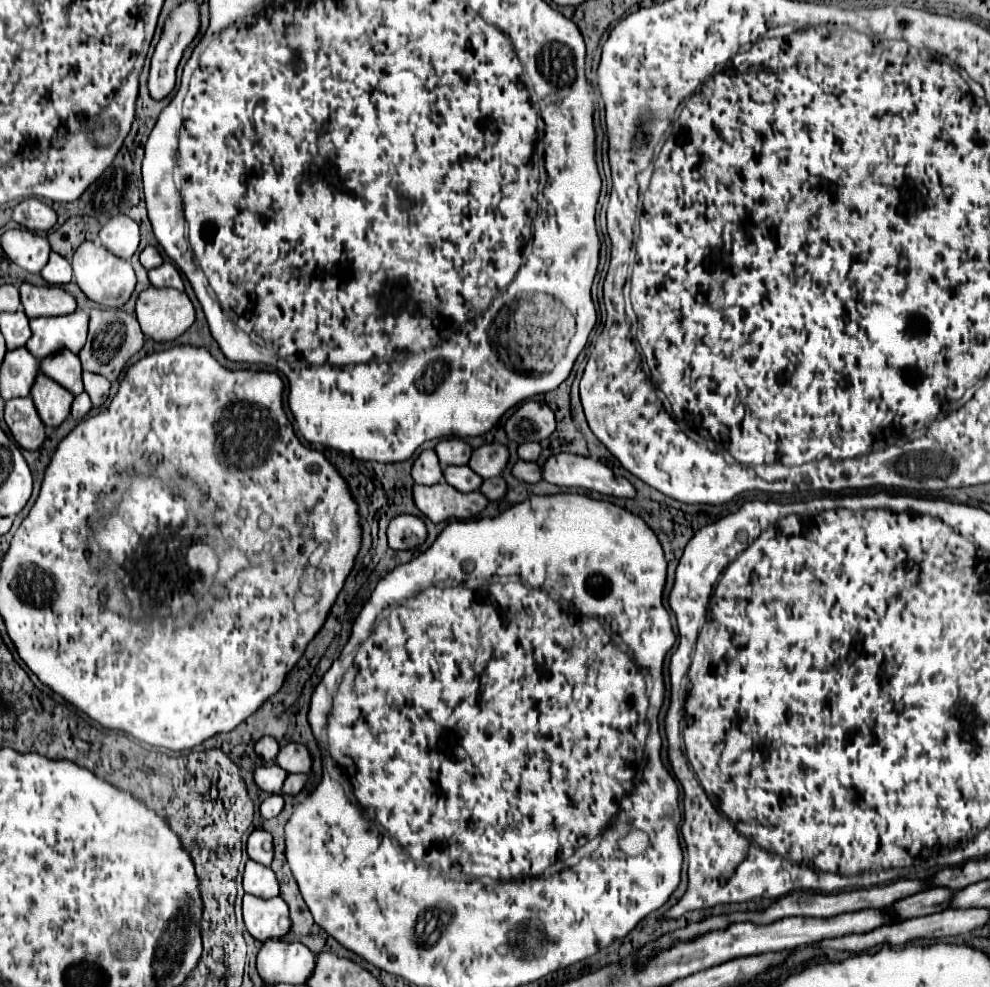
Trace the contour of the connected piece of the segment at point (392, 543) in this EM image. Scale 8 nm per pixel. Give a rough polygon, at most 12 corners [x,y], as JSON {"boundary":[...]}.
{"boundary":[[399,515],[389,523],[391,549],[413,549],[427,537],[415,515]]}

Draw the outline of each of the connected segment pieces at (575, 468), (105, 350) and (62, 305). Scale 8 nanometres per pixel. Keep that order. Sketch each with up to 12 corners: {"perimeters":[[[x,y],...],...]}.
{"perimeters":[[[573,453],[551,455],[543,479],[613,497],[633,485],[607,465]],[[91,309],[79,359],[115,381],[143,347],[135,315]],[[21,285],[29,319],[69,315],[75,299],[57,285]]]}

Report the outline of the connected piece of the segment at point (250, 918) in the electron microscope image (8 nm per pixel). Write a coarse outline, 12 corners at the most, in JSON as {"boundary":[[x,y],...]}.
{"boundary":[[245,893],[243,919],[259,939],[281,939],[291,927],[281,897]]}

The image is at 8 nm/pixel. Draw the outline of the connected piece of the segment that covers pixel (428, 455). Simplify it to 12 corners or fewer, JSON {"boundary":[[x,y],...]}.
{"boundary":[[435,451],[415,459],[411,477],[421,485],[443,479]]}

